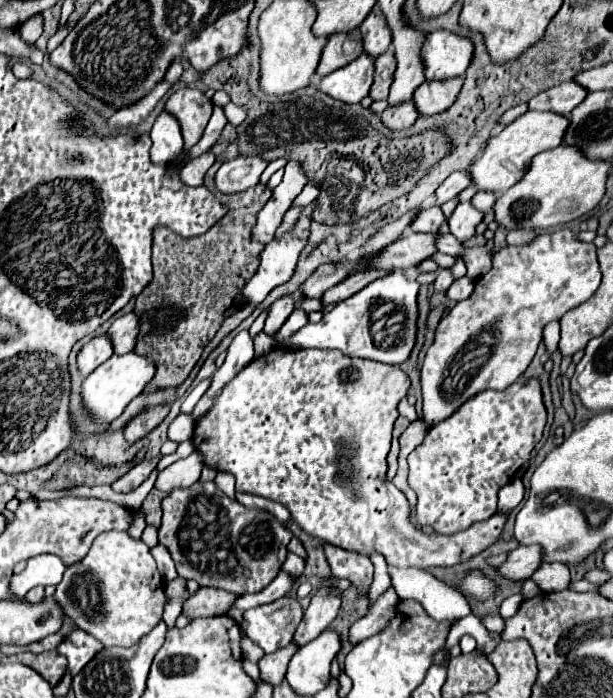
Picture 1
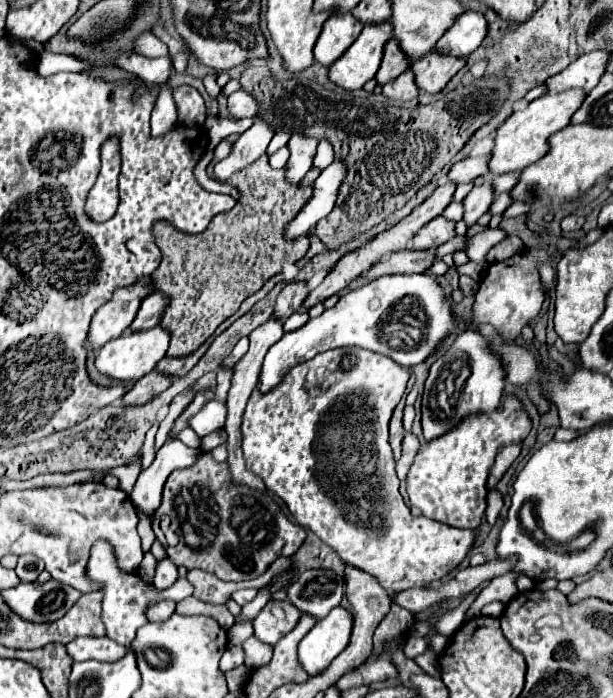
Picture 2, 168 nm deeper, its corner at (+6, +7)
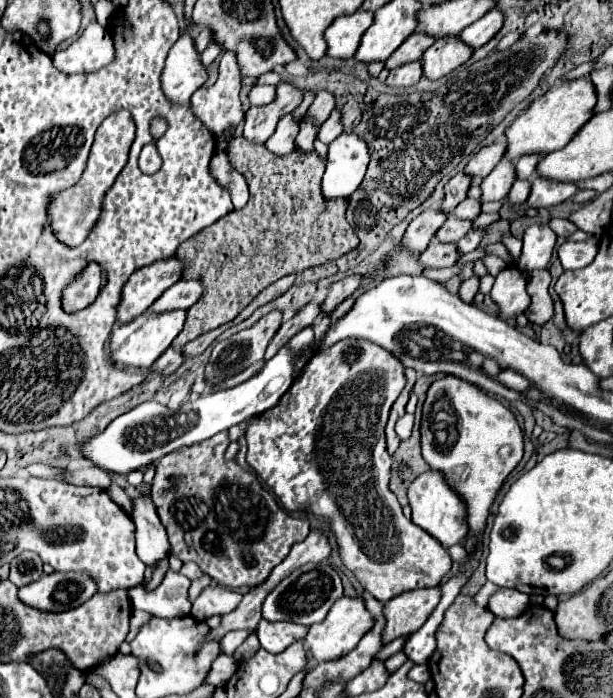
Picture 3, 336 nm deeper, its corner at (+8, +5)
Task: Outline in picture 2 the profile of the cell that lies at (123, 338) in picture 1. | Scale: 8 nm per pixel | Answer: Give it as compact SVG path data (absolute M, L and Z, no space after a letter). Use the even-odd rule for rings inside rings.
M151 293L147 299L143 299L133 323L131 323L131 331L143 331L143 329L151 329L159 323L163 311L167 307L167 295L163 293Z

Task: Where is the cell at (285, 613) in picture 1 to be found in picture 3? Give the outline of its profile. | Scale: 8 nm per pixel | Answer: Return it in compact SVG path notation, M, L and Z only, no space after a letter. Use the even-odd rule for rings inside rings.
M261 621L257 627L257 637L261 641L261 647L269 653L285 651L285 647L293 645L295 641L303 641L307 635L307 627L301 627L297 623L269 623Z

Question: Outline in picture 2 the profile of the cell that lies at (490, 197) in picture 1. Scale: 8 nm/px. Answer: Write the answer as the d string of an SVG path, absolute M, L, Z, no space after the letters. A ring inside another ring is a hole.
M497 175L497 177L493 177L491 185L495 185L495 195L511 189L517 183L517 177L519 175Z

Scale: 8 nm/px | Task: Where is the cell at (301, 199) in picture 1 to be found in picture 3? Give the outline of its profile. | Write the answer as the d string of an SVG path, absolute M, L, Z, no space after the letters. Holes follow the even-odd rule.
M333 109L331 115L327 117L327 121L321 125L321 131L319 131L319 139L327 145L331 143L337 135L341 135L343 131L343 123L341 123L341 111Z

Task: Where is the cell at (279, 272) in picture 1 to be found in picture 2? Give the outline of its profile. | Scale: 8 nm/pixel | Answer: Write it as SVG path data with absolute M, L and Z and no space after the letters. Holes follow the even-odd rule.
M333 161L313 183L311 199L299 209L299 213L285 227L285 237L289 241L307 235L307 231L323 217L327 217L335 205L335 195L345 177L345 165Z

